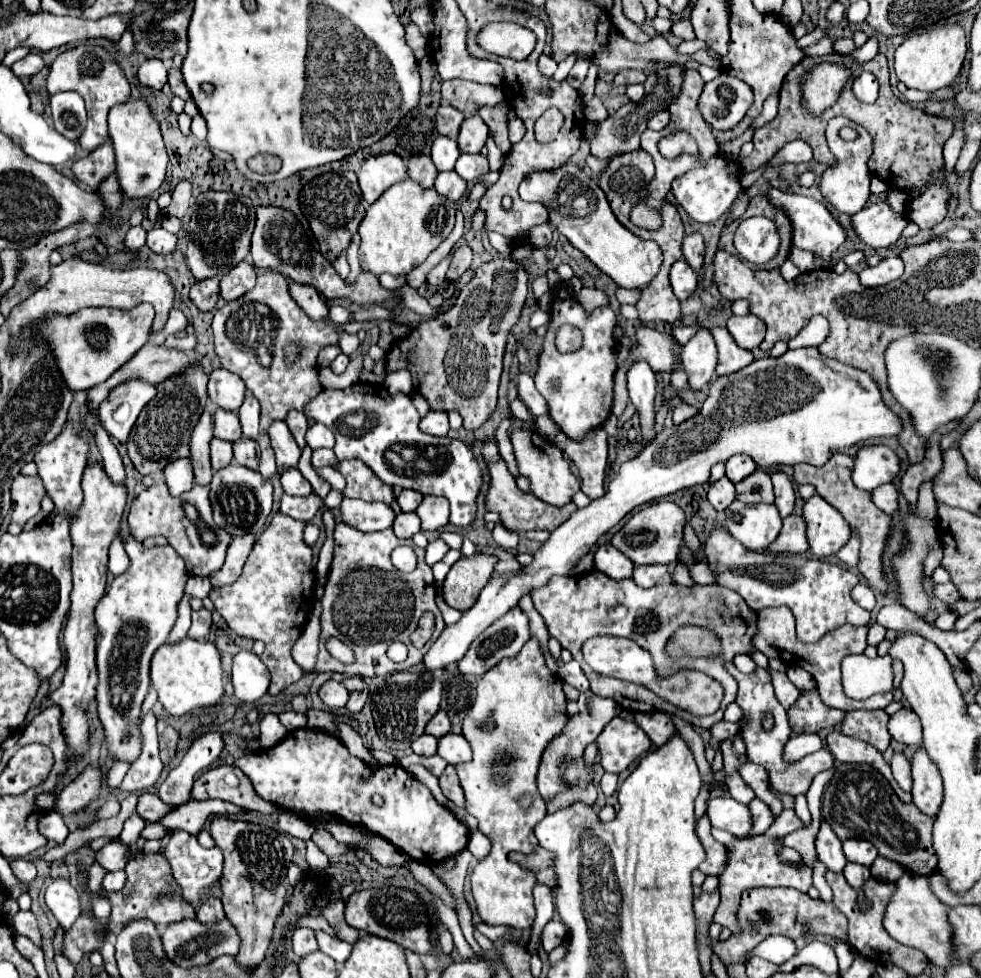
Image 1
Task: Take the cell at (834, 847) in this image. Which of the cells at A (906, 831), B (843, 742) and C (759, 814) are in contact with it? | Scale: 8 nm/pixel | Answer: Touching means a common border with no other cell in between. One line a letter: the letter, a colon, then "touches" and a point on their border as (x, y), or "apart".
A: touches (832, 829)
B: apart
C: apart

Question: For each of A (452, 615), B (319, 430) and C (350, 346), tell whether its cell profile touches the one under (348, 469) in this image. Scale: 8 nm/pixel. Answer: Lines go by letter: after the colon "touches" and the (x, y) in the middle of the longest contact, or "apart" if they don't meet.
A: apart
B: apart
C: apart

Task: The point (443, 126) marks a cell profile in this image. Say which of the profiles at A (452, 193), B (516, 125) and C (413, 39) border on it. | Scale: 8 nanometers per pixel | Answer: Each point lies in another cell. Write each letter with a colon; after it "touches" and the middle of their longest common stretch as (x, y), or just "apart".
A: apart
B: apart
C: apart

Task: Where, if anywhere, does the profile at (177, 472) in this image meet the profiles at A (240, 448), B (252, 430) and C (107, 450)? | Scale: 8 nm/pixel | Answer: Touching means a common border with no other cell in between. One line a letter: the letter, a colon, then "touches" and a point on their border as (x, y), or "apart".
A: apart
B: apart
C: apart

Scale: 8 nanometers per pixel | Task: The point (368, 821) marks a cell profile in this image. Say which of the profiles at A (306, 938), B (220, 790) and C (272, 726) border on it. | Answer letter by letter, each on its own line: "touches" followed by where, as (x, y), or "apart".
A: apart
B: touches (254, 787)
C: touches (275, 744)

